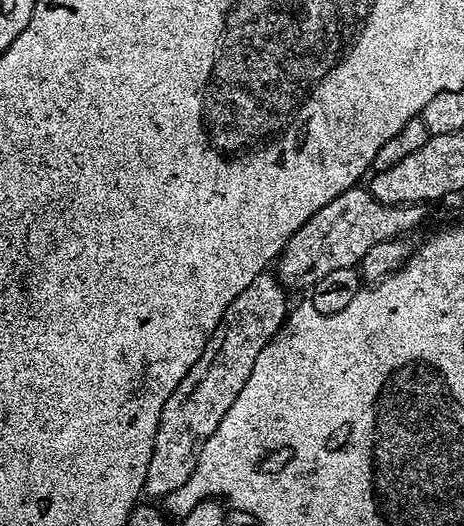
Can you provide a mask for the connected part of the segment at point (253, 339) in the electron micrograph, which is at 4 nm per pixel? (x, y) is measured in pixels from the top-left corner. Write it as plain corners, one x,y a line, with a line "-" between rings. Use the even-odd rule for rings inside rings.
268,275
256,276
254,282
250,282
250,286
246,286
246,290
230,302
198,362
190,366
188,374
191,379
178,382
174,394
166,398
166,406
162,406
162,414
158,418
154,450
150,454
150,466
144,479
147,495
166,498
188,481
196,465
200,445
214,432
222,420
222,414
230,408
230,402
238,398
238,390
246,386
246,378
250,378
250,370
254,370
258,354
262,354
264,347
284,327
290,311
289,293
275,275

